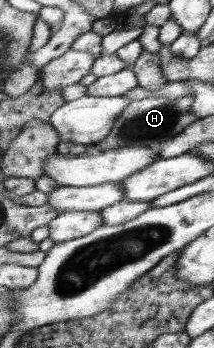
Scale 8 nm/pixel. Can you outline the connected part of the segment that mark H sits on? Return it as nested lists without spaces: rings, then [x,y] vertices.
[[[193,95],[177,98],[151,97],[143,100],[133,101],[117,119],[115,126],[111,129],[108,137],[99,143],[98,148],[102,151],[121,148],[122,146],[151,146],[156,151],[161,150],[162,143],[181,134],[192,122],[198,120],[193,112]]]

